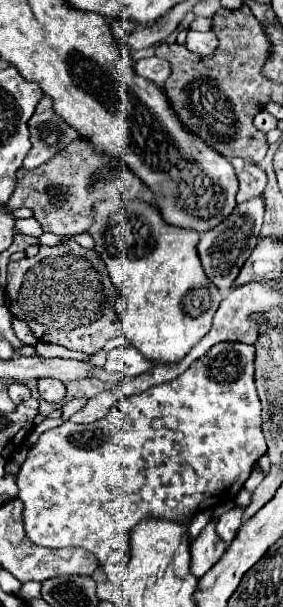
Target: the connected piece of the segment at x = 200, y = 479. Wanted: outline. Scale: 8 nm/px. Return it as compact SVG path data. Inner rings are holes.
M222 342L210 348L202 358L194 360L184 374L180 374L176 380L158 384L148 388L142 394L128 396L120 402L114 404L114 408L106 414L106 418L100 418L92 424L74 424L74 422L64 422L58 428L46 430L38 442L30 448L26 462L20 468L20 500L24 502L24 528L28 538L46 548L64 548L64 546L78 546L94 552L94 556L100 562L100 568L108 576L108 580L116 586L122 584L122 574L128 566L130 558L130 530L146 518L166 518L172 522L184 522L192 520L198 512L204 510L214 510L216 506L232 502L238 492L242 490L244 482L250 478L254 462L264 456L266 452L266 442L262 434L262 418L260 418L260 398L256 394L254 386L254 346L242 344L242 342Z

